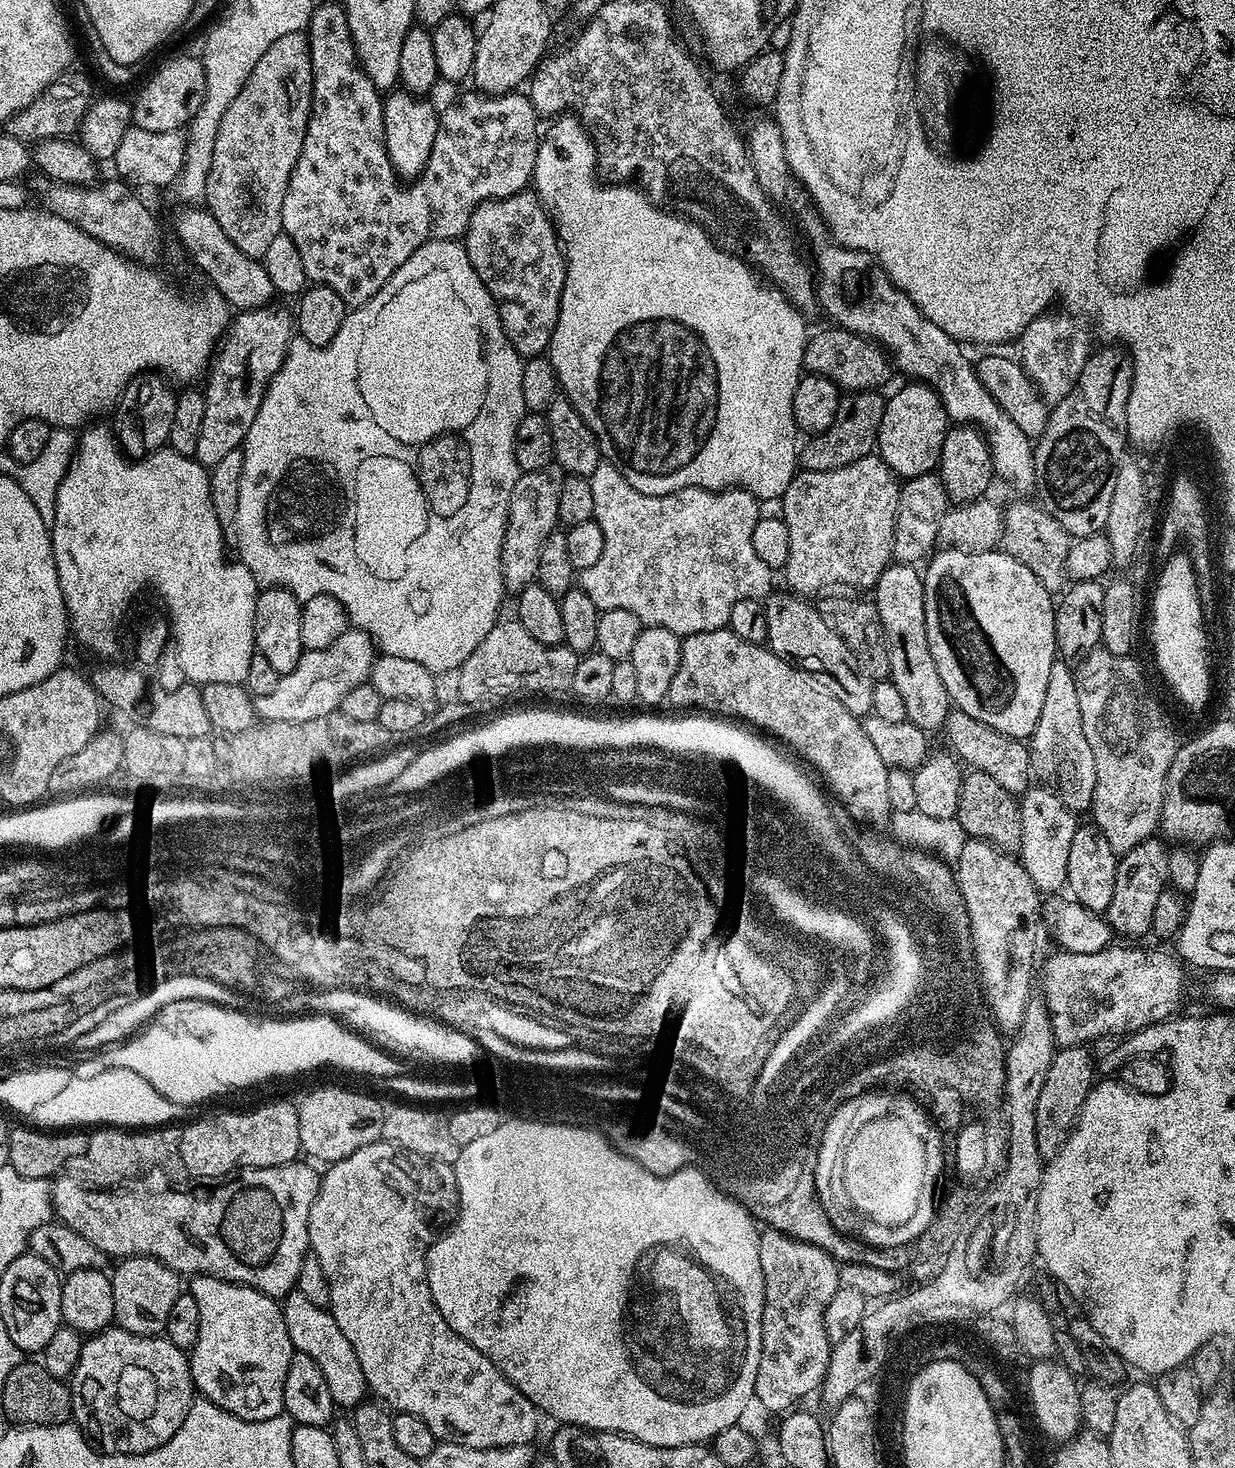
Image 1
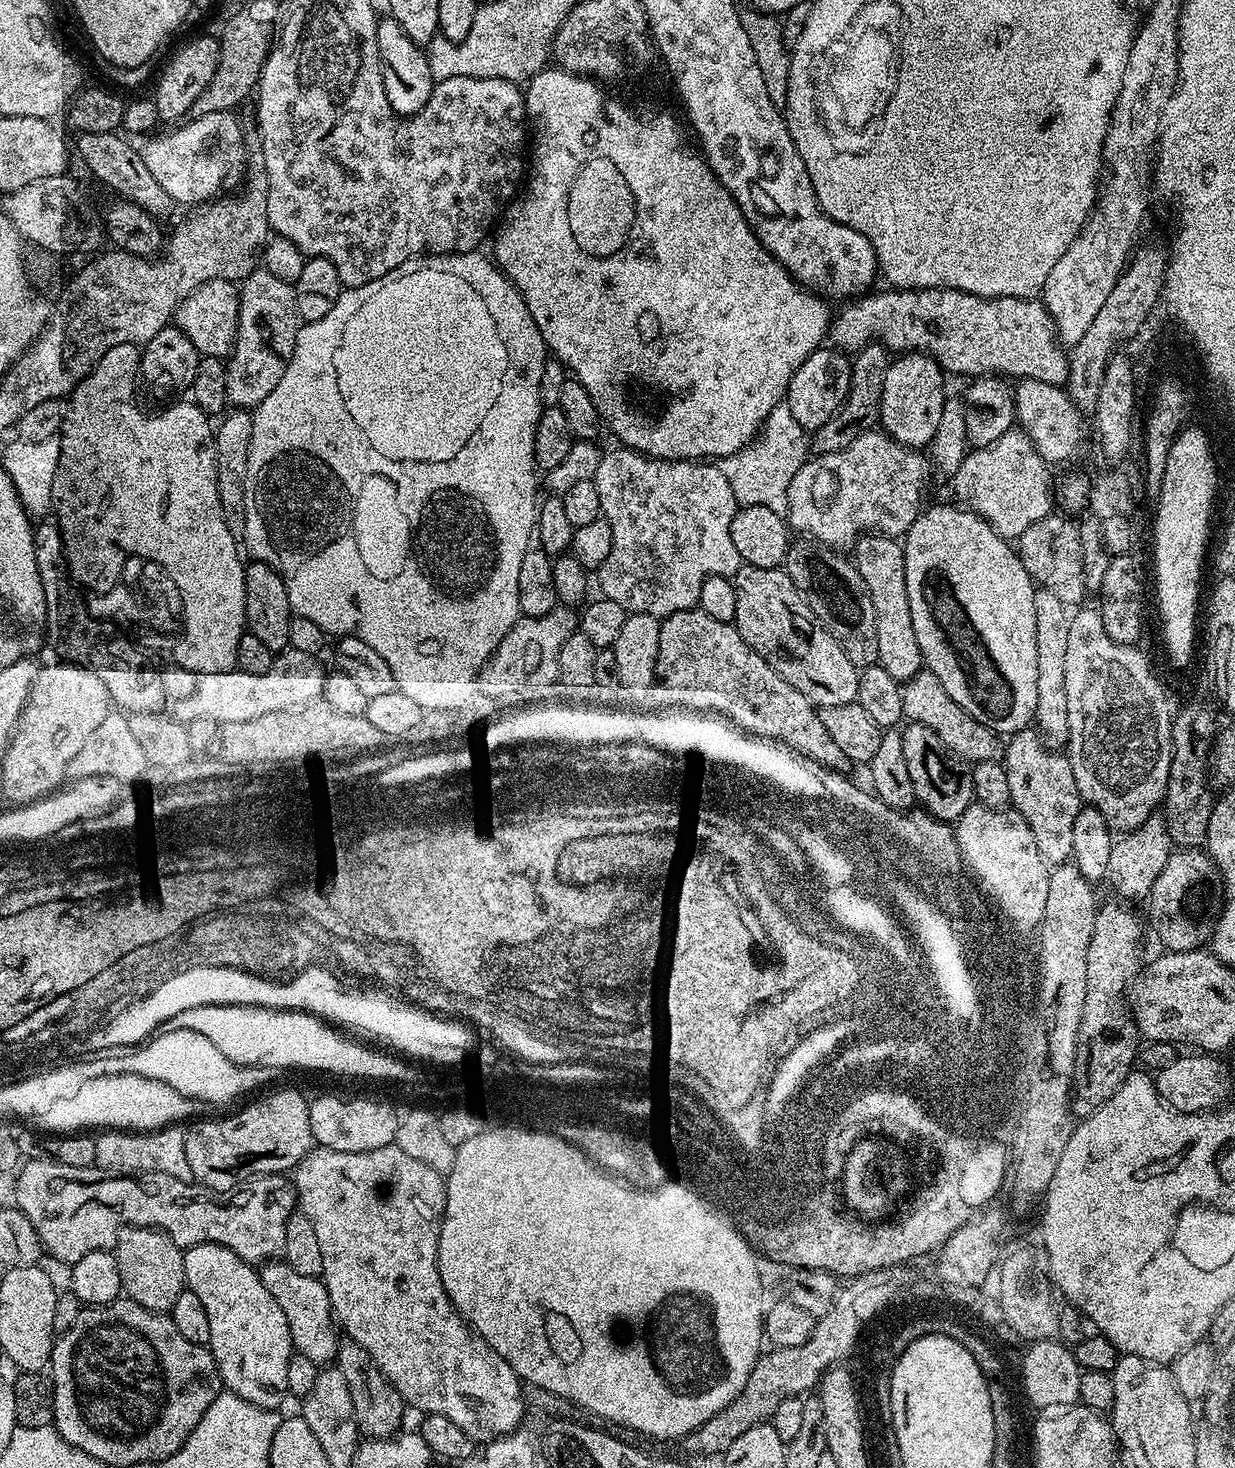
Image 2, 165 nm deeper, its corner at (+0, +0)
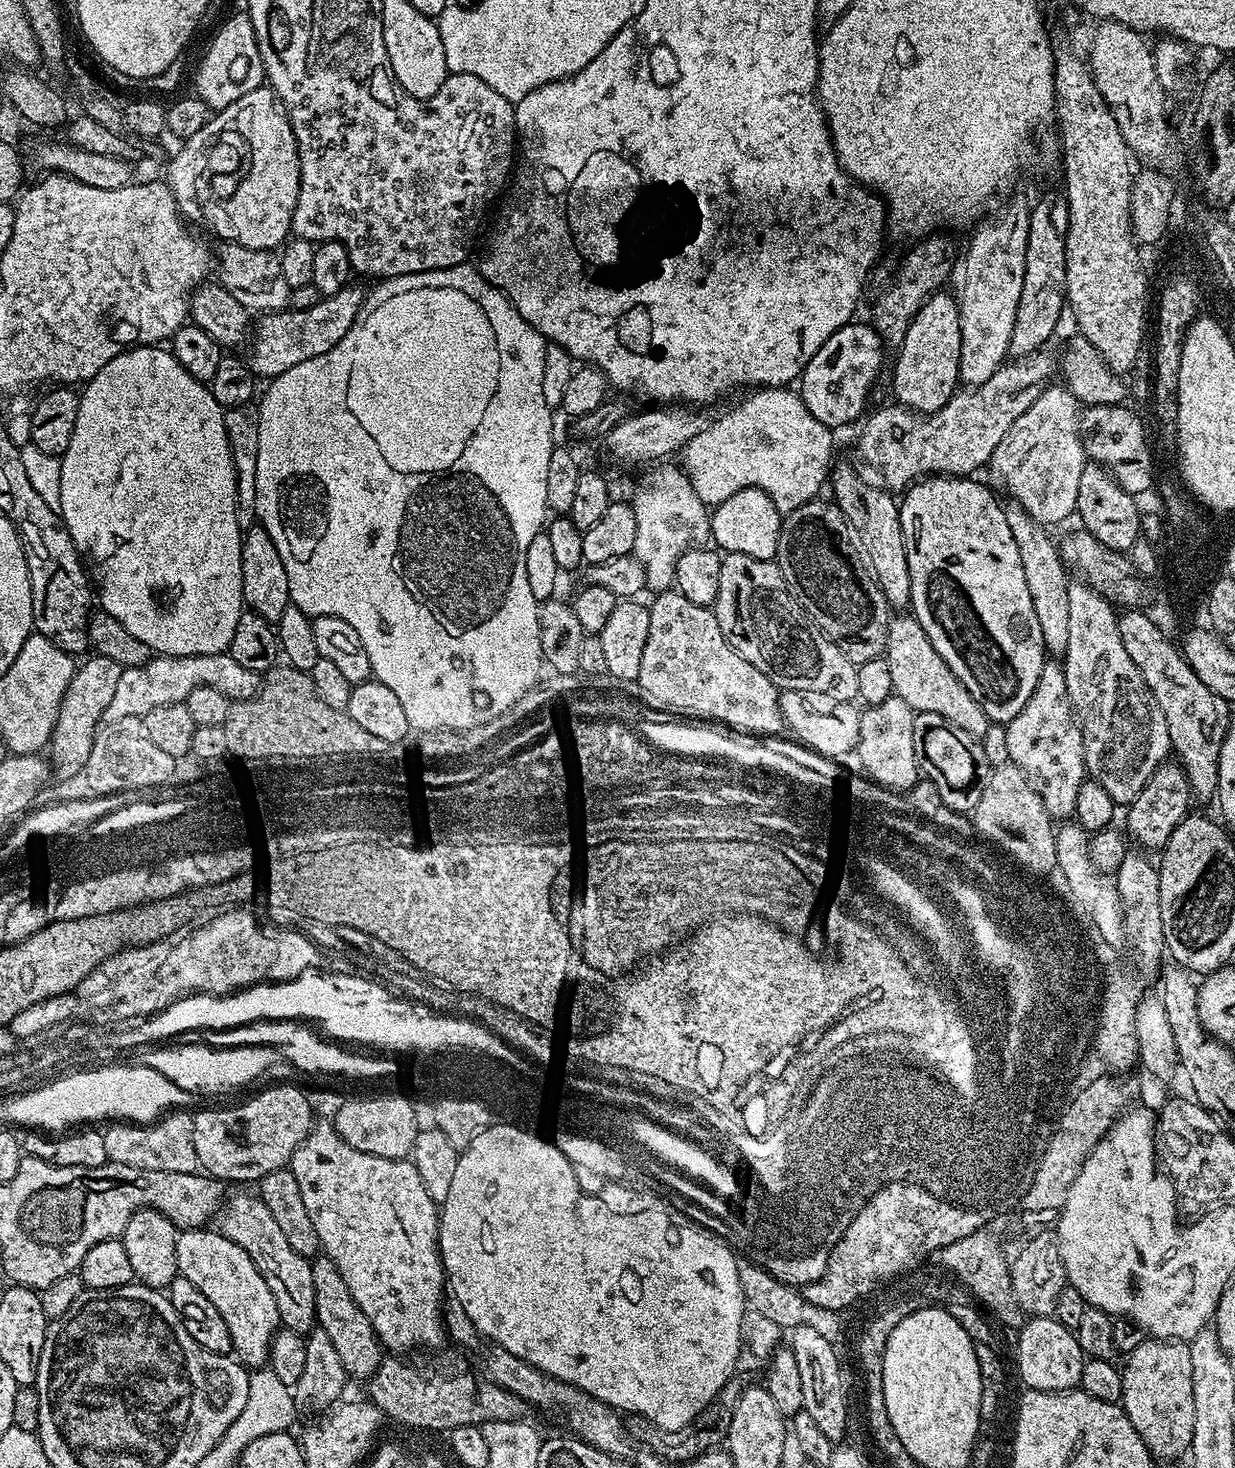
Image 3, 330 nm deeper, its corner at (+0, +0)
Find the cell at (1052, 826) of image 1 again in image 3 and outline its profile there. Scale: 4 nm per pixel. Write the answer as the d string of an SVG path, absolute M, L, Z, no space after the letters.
M1045 659L1042 674L1038 674L1038 686L1034 686L1034 694L1030 694L1030 702L1026 702L1026 706L1022 706L1018 715L1006 725L1006 746L1010 749L1011 763L1027 774L1029 782L1036 788L1053 821L1064 822L1075 817L1072 815L1077 815L1078 812L1078 790L1086 779L1084 739L1080 722L1072 711L1070 694L1066 690L1066 674L1059 659Z

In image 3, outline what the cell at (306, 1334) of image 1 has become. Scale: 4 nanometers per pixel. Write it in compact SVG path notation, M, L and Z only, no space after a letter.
M236 1192L231 1196L232 1193L223 1201L218 1213L218 1231L250 1254L250 1262L258 1266L258 1274L266 1278L266 1286L270 1286L270 1294L274 1294L274 1302L278 1302L281 1325L301 1334L311 1332L316 1324L312 1260L298 1254L298 1250L286 1242L278 1222L274 1222L274 1214L266 1210L259 1195Z

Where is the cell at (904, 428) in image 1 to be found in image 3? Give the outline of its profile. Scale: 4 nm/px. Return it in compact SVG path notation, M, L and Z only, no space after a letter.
M945 294L931 296L918 310L918 314L910 322L910 330L906 330L906 338L900 343L895 353L896 365L892 368L892 392L903 407L913 412L937 412L956 395L960 384L960 355L962 354L962 330L960 329L960 305Z

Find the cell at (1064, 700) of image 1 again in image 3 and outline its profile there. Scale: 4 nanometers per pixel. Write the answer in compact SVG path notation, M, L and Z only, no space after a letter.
M1008 502L1004 504L1006 522L1018 542L1018 554L1022 554L1022 571L1026 573L1026 586L1034 598L1034 614L1038 617L1038 627L1042 630L1044 651L1049 657L1062 658L1070 642L1070 601L1067 594L1070 572L1066 567L1057 541L1047 536L1045 525L1039 524L1021 504Z

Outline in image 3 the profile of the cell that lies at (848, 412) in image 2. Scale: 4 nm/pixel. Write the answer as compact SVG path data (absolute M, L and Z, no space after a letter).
M929 234L916 244L904 256L904 262L896 281L881 294L872 308L870 323L872 329L880 335L881 341L889 349L899 349L900 343L906 338L906 330L910 330L910 322L922 310L922 306L931 296L937 295L940 288L948 280L952 272L952 259L957 259L958 248L948 234Z

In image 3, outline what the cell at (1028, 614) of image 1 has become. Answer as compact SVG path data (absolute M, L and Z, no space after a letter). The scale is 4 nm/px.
M934 476L913 483L903 493L900 504L900 521L910 566L911 615L916 617L922 630L926 630L926 638L930 638L934 650L938 650L938 654L942 654L942 662L946 662L946 666L950 666L950 670L954 670L954 674L960 679L962 686L966 686L966 690L970 690L974 702L978 702L978 706L982 706L982 710L986 710L989 721L1007 725L1008 721L1013 720L1022 710L1022 706L1026 706L1026 702L1030 702L1030 694L1034 694L1034 686L1038 686L1038 674L1042 674L1046 653L1042 642L1042 630L1038 627L1038 617L1034 614L1034 598L1030 594L1030 586L1026 586L1026 573L1022 571L1022 554L1018 554L1018 542L1014 542L1014 534L1006 522L1004 504L996 501L995 494L986 485L979 484L976 478Z

